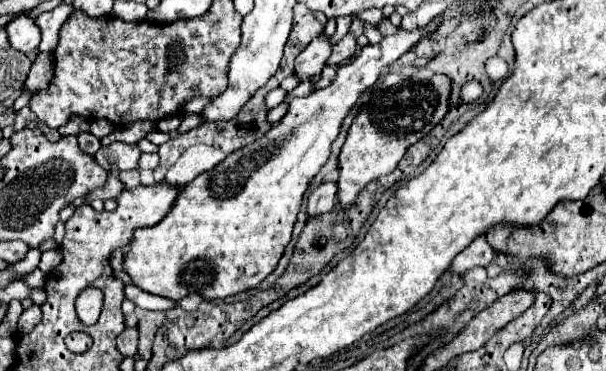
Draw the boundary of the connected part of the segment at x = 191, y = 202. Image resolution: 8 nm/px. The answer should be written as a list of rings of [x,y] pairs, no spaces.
[[[398,27],[394,35],[382,37],[378,45],[362,47],[354,61],[338,69],[336,81],[330,87],[316,89],[302,99],[292,99],[286,117],[276,123],[266,137],[250,143],[250,147],[234,151],[214,169],[198,175],[194,181],[184,185],[166,219],[162,219],[154,227],[136,229],[130,241],[130,251],[124,253],[122,261],[124,271],[130,275],[132,283],[152,295],[160,295],[172,301],[180,301],[192,293],[198,293],[204,299],[224,299],[228,295],[236,295],[240,291],[256,287],[266,275],[276,269],[286,245],[290,243],[292,227],[296,223],[308,183],[326,163],[330,155],[330,145],[338,137],[340,125],[348,117],[350,109],[356,105],[358,97],[368,87],[374,87],[382,71],[386,71],[398,57],[408,53],[426,37],[426,27],[416,27],[414,31]]]

